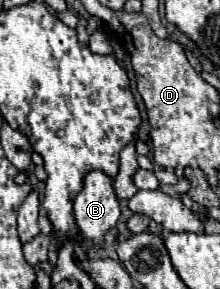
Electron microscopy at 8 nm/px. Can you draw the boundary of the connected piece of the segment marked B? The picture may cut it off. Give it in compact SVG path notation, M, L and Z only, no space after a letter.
M97 170L89 172L85 176L83 190L75 198L73 214L81 236L91 244L103 248L105 234L115 226L121 214L111 178Z

